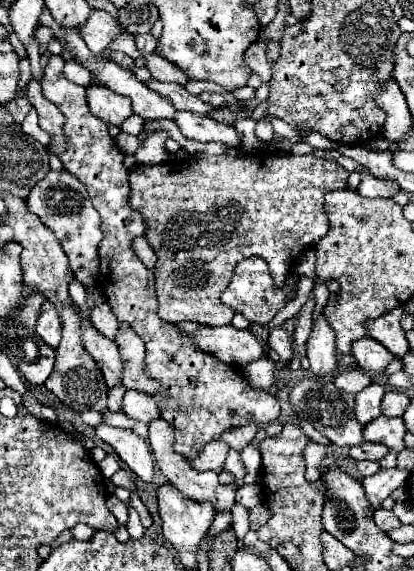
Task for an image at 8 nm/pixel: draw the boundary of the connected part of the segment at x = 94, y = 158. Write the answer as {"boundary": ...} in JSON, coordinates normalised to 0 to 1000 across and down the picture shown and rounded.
{"boundary":[[[126,98],[121,109],[106,119],[106,137],[101,137],[101,165],[111,175],[121,175],[126,182],[135,182],[150,200],[159,203],[159,217],[155,217],[155,238],[159,238],[159,266],[145,273],[155,294],[179,305],[193,319],[203,319],[208,333],[222,340],[222,357],[242,375],[246,385],[246,424],[242,424],[242,494],[237,501],[251,508],[261,532],[271,536],[271,546],[280,550],[285,564],[304,564],[353,602],[353,651],[362,662],[382,665],[391,676],[401,676],[401,697],[377,694],[391,708],[386,708],[386,722],[391,732],[420,750],[420,788],[449,802],[469,802],[483,785],[498,774],[522,771],[541,753],[565,750],[565,746],[594,746],[594,743],[652,743],[671,732],[676,725],[676,708],[671,701],[652,690],[652,687],[623,687],[614,683],[594,662],[585,658],[585,651],[575,644],[560,644],[556,637],[541,637],[531,630],[522,630],[522,623],[483,616],[469,609],[469,602],[440,588],[425,571],[396,564],[382,557],[382,536],[377,536],[377,508],[372,508],[372,476],[357,473],[333,448],[319,438],[319,420],[329,413],[348,413],[348,385],[338,382],[338,371],[324,371],[309,357],[309,298],[300,294],[295,280],[300,270],[290,266],[290,259],[280,256],[275,242],[261,235],[261,221],[237,210],[232,203],[222,203],[213,179],[208,179],[208,154],[174,147],[159,140],[155,126],[155,105],[145,98]]]}

